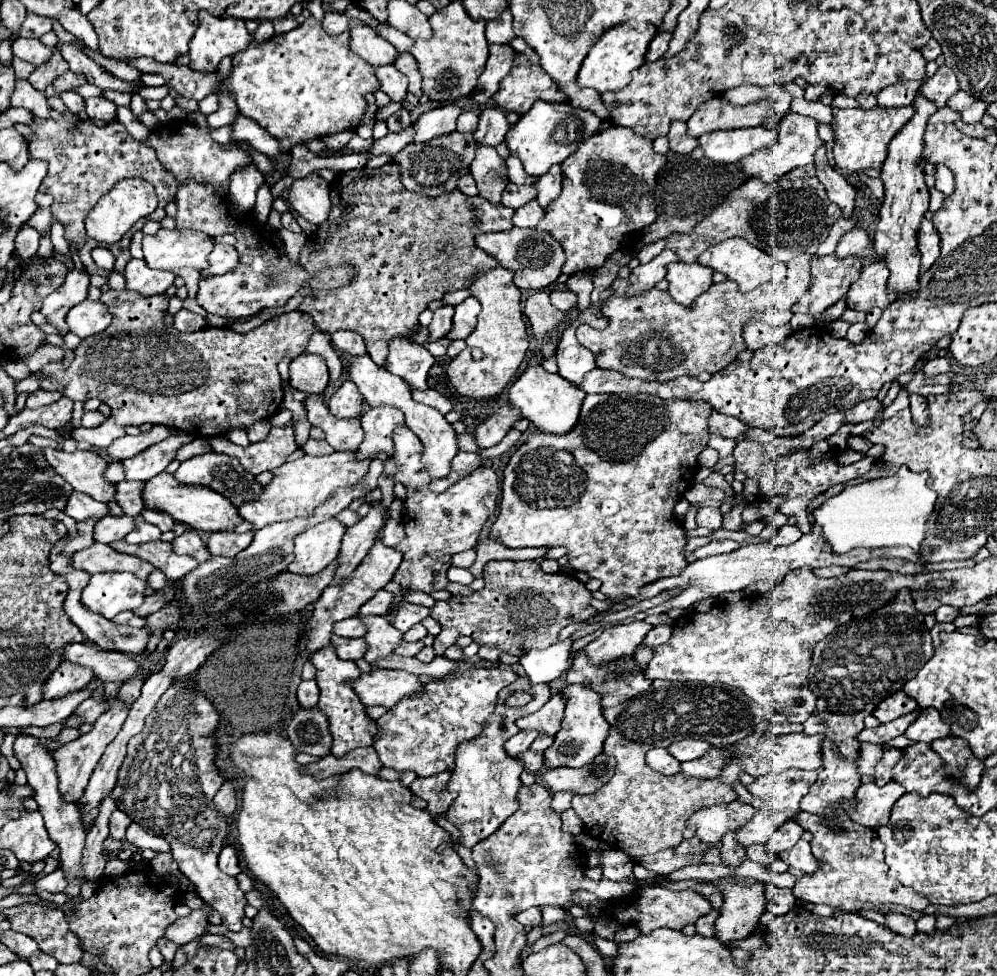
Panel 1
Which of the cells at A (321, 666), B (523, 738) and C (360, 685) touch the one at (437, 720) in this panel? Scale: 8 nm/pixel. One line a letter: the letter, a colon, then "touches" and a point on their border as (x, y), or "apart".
A: touches (374, 734)
B: apart
C: touches (408, 697)

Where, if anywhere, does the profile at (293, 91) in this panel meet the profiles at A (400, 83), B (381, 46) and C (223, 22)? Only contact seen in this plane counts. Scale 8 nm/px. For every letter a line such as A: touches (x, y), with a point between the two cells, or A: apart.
A: touches (376, 78)
B: touches (357, 53)
C: touches (200, 70)

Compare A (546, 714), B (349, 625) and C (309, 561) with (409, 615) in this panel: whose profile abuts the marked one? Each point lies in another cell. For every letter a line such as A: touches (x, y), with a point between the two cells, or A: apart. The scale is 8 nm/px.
A: apart
B: apart
C: apart

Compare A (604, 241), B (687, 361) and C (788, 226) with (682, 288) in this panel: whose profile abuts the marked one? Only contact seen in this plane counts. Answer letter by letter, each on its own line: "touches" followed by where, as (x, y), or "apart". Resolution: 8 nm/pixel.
A: apart
B: touches (684, 304)
C: touches (688, 262)

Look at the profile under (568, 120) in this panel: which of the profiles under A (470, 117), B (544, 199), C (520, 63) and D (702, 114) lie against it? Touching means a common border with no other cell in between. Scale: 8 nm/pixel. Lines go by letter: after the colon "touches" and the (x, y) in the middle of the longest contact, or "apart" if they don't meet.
A: apart
B: touches (547, 171)
C: touches (545, 101)
D: apart

